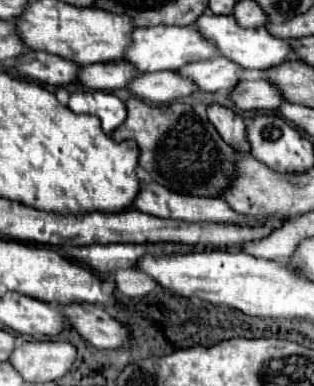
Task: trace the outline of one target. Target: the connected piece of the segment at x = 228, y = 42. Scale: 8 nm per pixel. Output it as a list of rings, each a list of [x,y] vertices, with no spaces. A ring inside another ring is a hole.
[[[202,16],[196,22],[196,28],[206,34],[206,38],[210,38],[212,42],[218,44],[218,50],[222,56],[238,62],[242,68],[256,68],[256,70],[268,70],[274,66],[280,66],[282,62],[286,62],[294,50],[290,46],[290,42],[276,38],[274,34],[270,34],[270,30],[266,28],[244,28],[236,22],[234,16]]]

